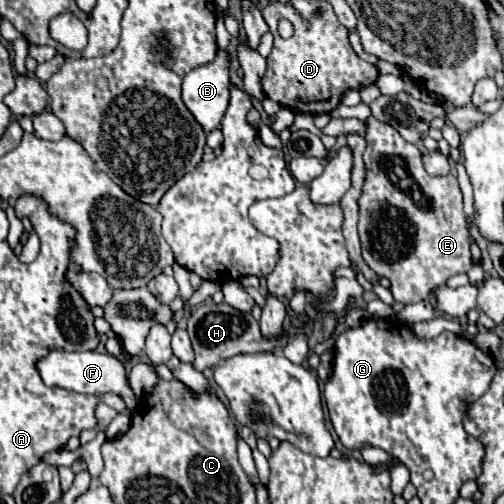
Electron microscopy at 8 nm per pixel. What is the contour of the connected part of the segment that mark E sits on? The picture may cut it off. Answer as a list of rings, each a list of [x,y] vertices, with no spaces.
[[[368,116],[366,118],[366,150],[364,150],[364,164],[366,164],[366,178],[364,178],[364,186],[362,186],[362,194],[358,198],[358,234],[360,234],[360,242],[362,242],[362,258],[364,262],[368,264],[370,270],[376,272],[378,280],[386,278],[390,280],[390,294],[394,296],[396,302],[402,302],[402,304],[412,304],[412,302],[422,302],[430,296],[432,288],[444,284],[450,276],[454,274],[466,274],[470,268],[472,268],[472,254],[470,254],[470,236],[468,236],[468,226],[466,226],[466,214],[464,214],[464,208],[462,208],[462,192],[460,192],[460,186],[458,186],[458,180],[456,176],[432,176],[426,172],[424,168],[424,162],[422,162],[422,152],[418,150],[418,146],[406,142],[400,132],[396,128],[392,128],[390,124],[386,122],[380,122],[376,120],[374,116]]]

